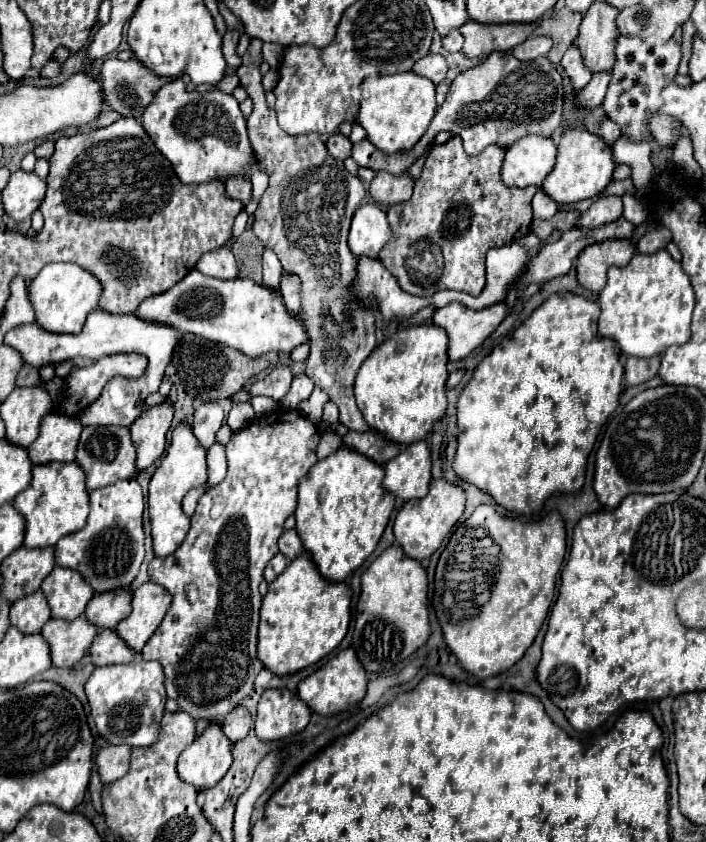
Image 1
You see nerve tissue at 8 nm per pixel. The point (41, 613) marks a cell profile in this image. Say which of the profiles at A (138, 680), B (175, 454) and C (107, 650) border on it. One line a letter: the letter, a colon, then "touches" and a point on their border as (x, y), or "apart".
A: apart
B: apart
C: apart

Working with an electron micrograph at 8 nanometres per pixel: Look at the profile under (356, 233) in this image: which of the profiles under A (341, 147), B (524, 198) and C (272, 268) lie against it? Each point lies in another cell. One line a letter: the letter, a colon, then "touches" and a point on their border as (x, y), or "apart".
A: apart
B: touches (391, 232)
C: apart

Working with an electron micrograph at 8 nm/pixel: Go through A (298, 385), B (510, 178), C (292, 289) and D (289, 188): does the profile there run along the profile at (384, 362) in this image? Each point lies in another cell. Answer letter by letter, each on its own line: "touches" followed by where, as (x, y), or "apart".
A: apart
B: apart
C: apart
D: touches (353, 389)

